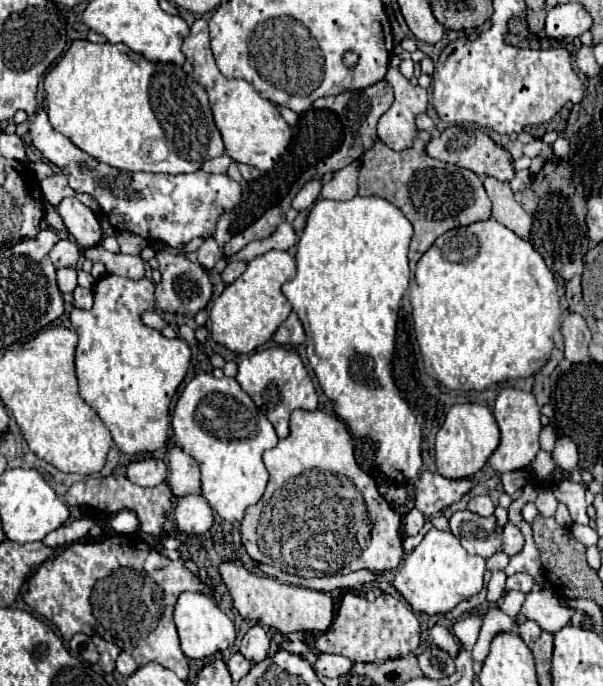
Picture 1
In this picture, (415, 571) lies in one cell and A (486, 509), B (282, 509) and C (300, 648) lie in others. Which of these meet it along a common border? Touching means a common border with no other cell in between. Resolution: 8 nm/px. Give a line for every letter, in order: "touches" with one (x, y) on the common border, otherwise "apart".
A: apart
B: touches (399, 563)
C: apart

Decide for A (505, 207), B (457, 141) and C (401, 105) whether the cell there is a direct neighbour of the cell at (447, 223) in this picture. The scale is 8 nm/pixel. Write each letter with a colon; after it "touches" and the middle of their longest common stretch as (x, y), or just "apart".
A: touches (487, 196)
B: touches (448, 162)
C: touches (398, 150)

